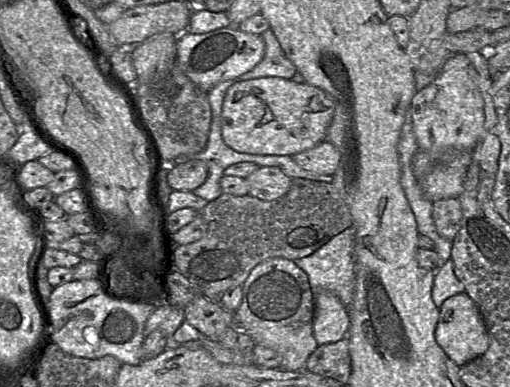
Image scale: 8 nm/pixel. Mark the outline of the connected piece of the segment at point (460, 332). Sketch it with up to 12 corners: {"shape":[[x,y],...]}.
{"shape":[[466,292],[444,301],[435,338],[460,367],[489,334]]}

